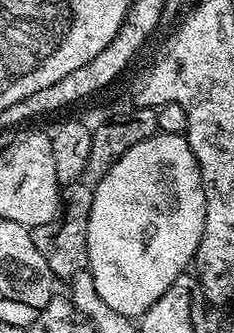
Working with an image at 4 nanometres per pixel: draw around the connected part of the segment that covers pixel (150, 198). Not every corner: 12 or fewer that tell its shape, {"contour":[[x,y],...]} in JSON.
{"contour":[[186,134],[105,173],[97,297],[141,317],[194,264],[205,189]]}

